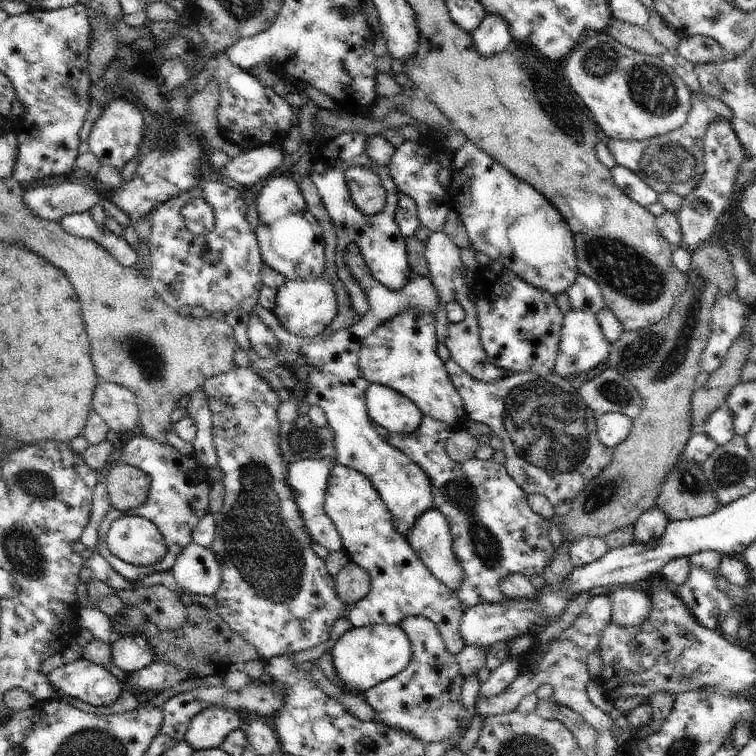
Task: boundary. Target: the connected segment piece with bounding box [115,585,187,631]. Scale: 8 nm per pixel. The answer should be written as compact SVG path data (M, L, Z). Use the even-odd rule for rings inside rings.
M166 585L150 588L134 588L115 590L124 604L136 606L147 620L156 624L160 629L175 631L185 625L187 608L182 605L180 597Z

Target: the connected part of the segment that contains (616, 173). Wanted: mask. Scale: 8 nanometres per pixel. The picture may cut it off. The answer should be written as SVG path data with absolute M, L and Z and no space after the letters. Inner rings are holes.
M616 165L611 168L613 181L624 194L628 195L634 202L648 208L651 204L658 201L658 193L650 188L645 182L642 182L635 172L622 165Z

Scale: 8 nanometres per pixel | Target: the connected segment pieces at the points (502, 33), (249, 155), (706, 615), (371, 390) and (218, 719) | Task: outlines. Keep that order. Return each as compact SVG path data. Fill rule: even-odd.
M488 13L480 26L471 34L476 52L480 56L492 56L504 52L513 38L508 23L501 17Z
M272 141L268 145L261 145L250 151L245 150L236 158L228 160L226 168L216 174L222 174L244 186L258 186L259 182L264 184L270 180L272 174L282 166L285 162L284 154L281 143Z
M700 551L691 554L690 572L686 582L681 584L677 590L683 603L690 609L695 619L707 629L722 630L723 624L728 620L728 614L732 610L735 602L727 595L727 591L722 592L718 588L717 571L723 554L718 551Z
M371 383L366 391L368 416L390 433L410 434L420 426L422 411L407 396L380 383Z
M208 707L192 718L184 740L195 751L220 749L227 736L239 726L237 711L228 707Z

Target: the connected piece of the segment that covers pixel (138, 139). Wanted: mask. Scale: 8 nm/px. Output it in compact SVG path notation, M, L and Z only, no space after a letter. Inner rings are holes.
M112 99L102 106L102 113L91 128L87 143L89 151L98 157L102 165L122 168L137 154L144 136L145 125L140 109L126 99Z

